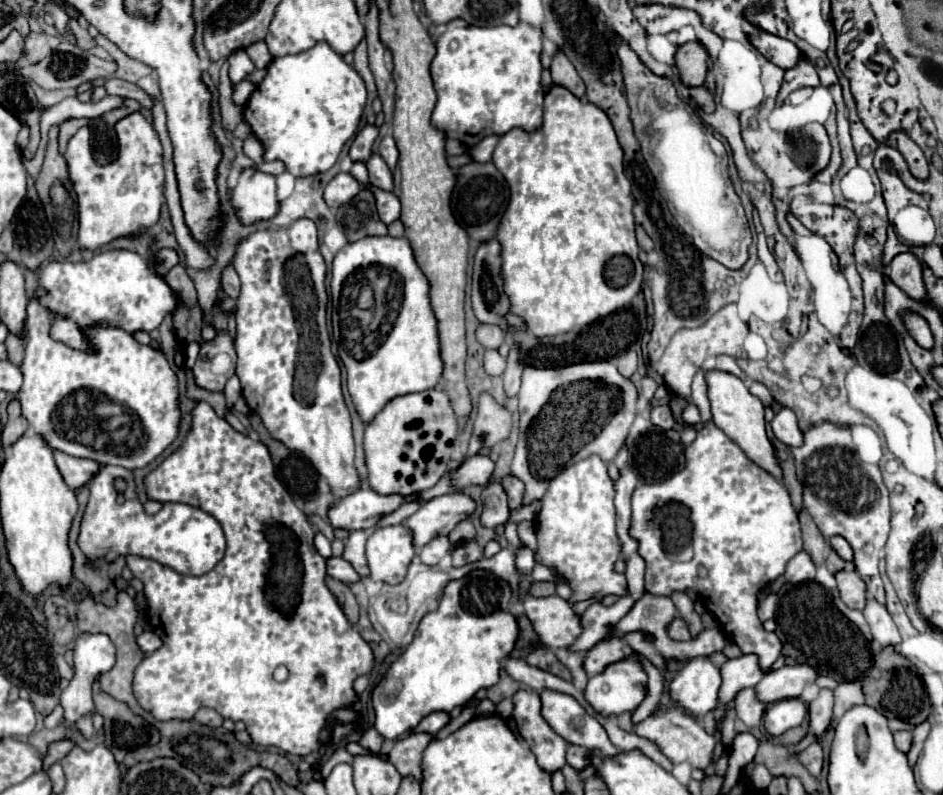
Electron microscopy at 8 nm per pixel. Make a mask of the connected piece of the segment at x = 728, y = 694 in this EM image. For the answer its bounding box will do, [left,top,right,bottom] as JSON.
[713,655,763,723]

